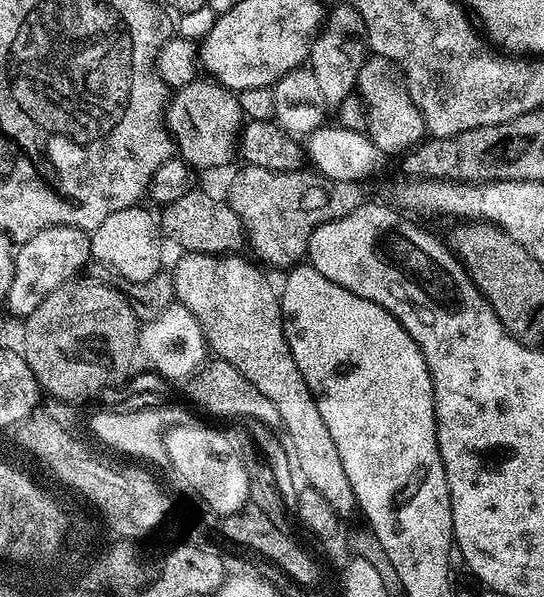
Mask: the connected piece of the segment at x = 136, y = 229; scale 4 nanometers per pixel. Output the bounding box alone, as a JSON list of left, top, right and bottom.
[90,206,163,284]

